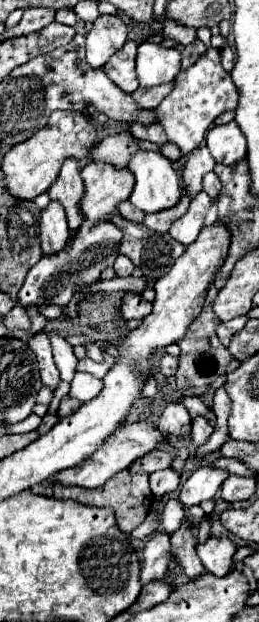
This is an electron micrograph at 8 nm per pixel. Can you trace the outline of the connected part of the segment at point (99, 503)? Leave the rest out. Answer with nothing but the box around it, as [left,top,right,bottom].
[52,471,152,533]

